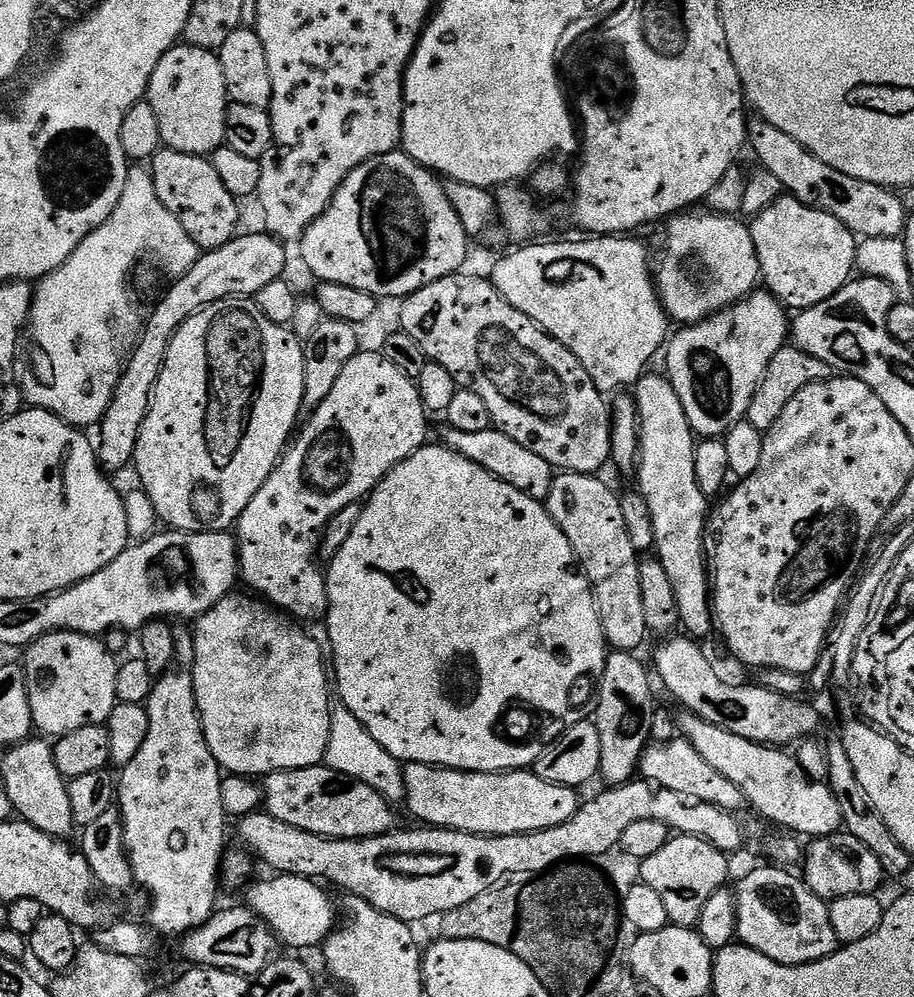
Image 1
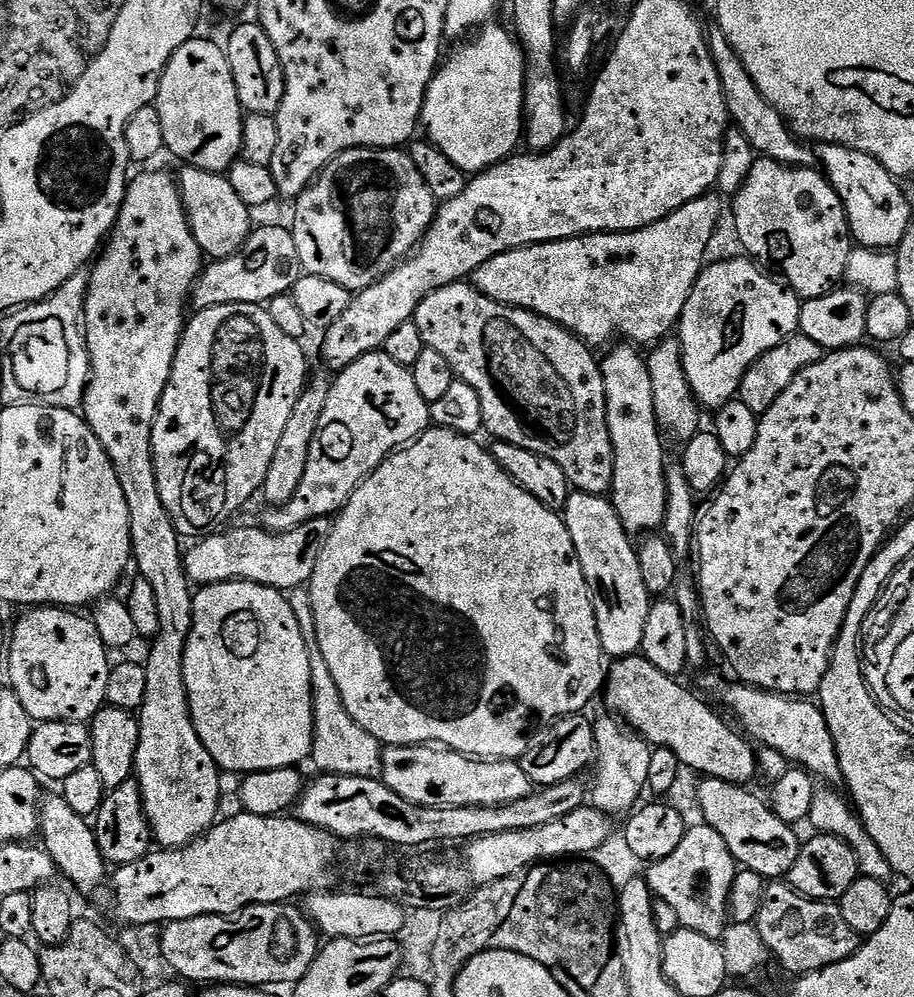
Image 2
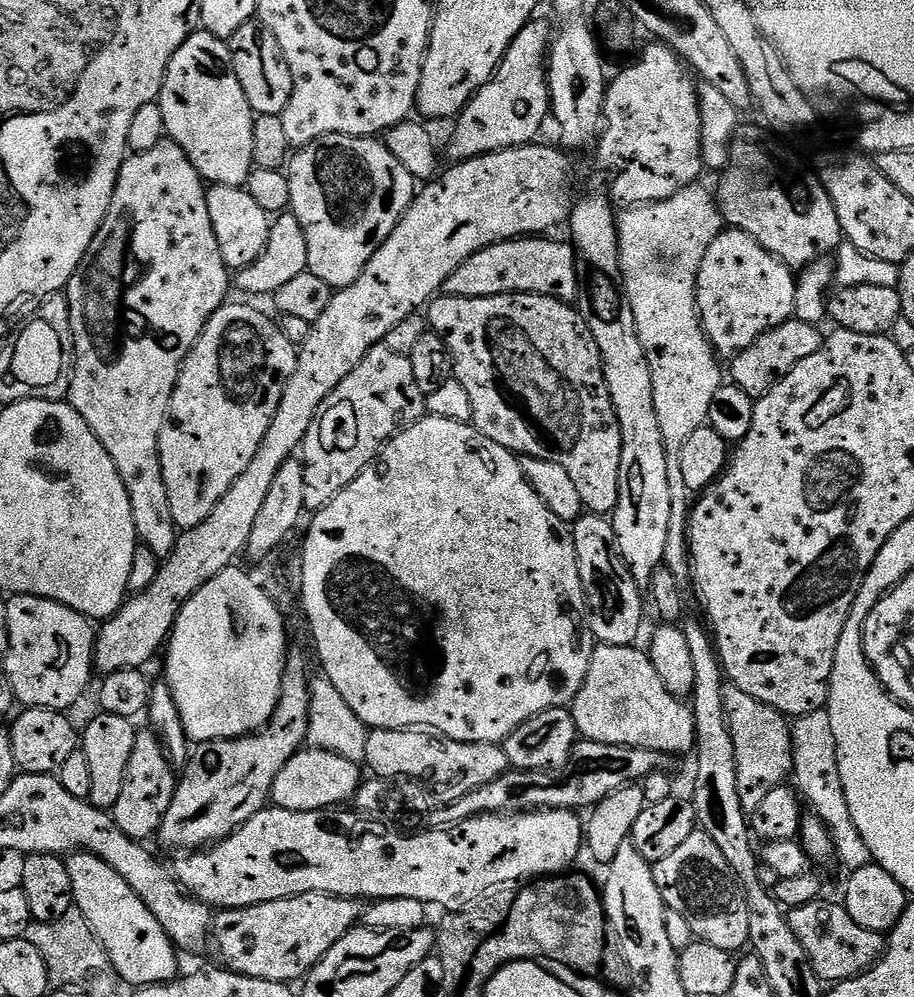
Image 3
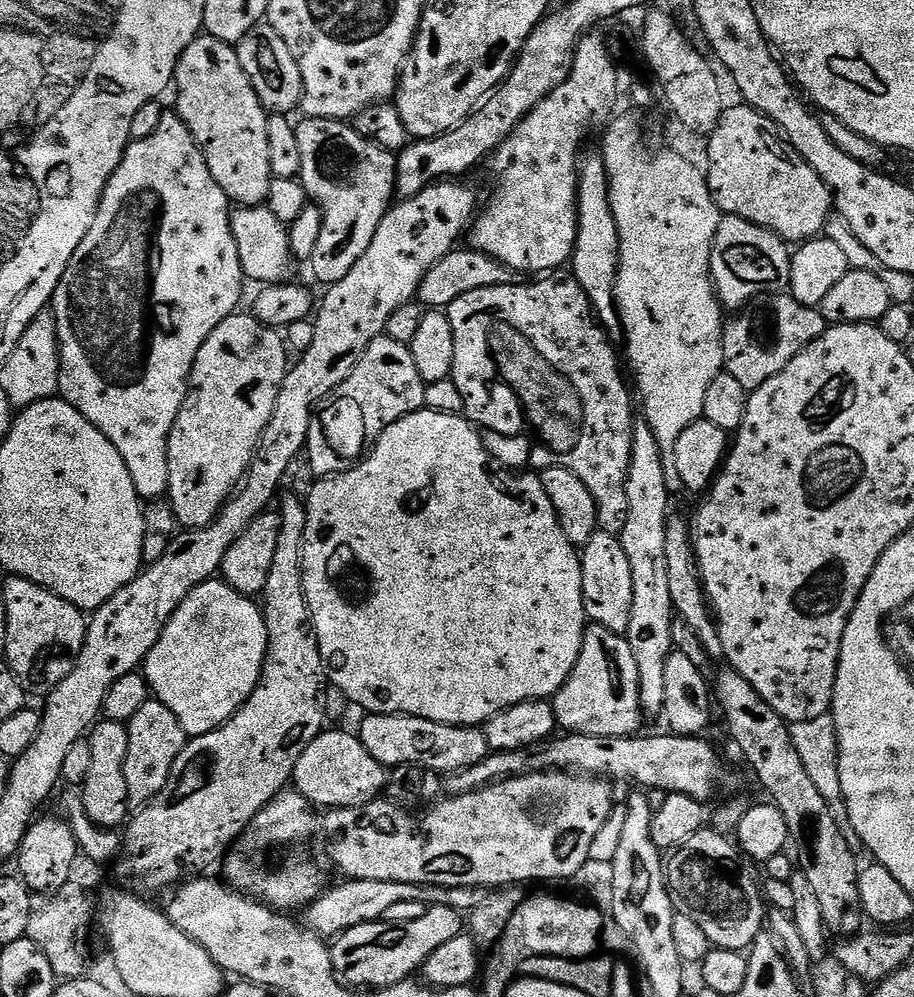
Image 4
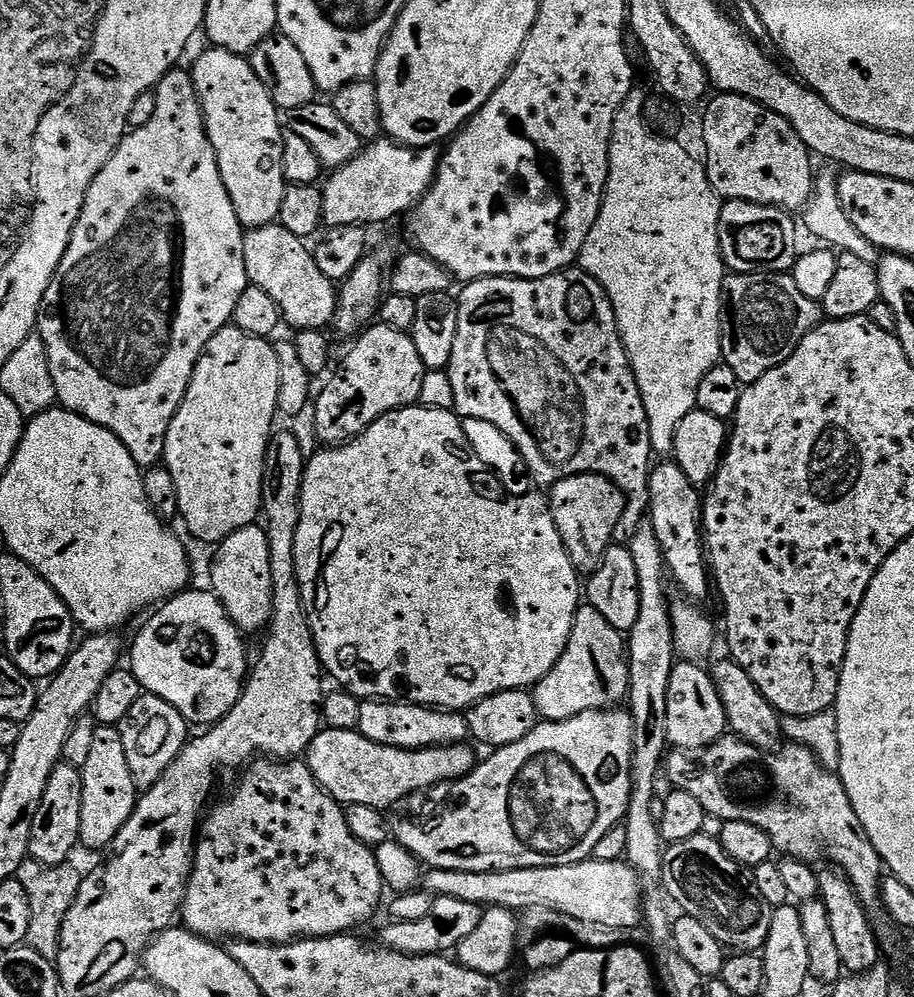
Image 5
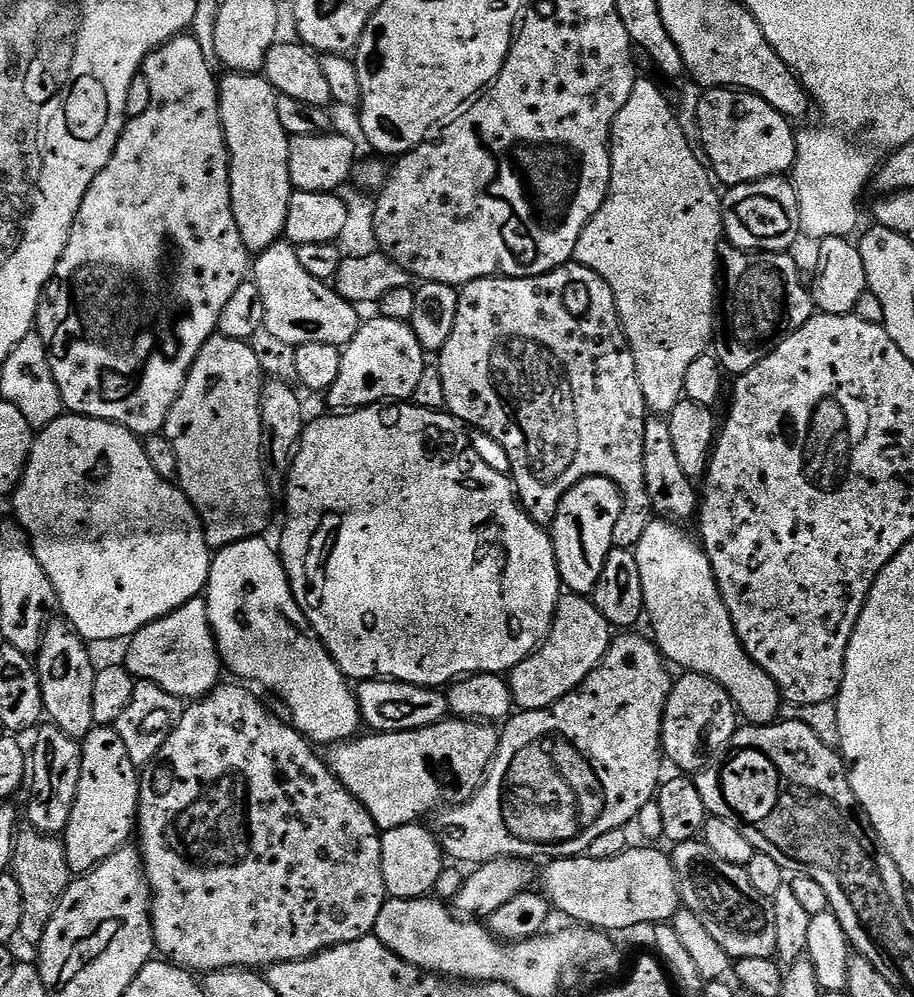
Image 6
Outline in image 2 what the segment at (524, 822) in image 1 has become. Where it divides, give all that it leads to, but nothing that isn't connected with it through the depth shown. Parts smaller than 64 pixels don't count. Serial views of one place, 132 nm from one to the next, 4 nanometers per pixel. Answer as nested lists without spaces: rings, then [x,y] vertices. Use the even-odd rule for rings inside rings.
[[[389,744],[382,754],[380,776],[394,794],[417,802],[458,802],[462,808],[499,808],[502,804],[518,802],[534,791],[532,779],[514,760],[482,760],[446,748],[443,744]]]

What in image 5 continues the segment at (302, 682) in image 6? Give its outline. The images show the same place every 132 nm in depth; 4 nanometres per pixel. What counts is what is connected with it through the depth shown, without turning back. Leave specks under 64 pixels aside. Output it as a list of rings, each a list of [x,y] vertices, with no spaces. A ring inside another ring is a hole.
[[[259,523],[246,526],[234,534],[230,534],[230,538],[222,541],[215,552],[216,557],[212,560],[211,591],[216,593],[226,614],[230,614],[233,622],[240,627],[241,633],[263,633],[272,620],[272,579],[270,578],[270,546],[267,531]]]

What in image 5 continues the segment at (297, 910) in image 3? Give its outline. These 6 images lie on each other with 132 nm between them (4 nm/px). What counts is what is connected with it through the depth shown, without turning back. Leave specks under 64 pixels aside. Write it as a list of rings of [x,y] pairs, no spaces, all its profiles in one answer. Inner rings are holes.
[[[591,858],[587,860],[580,860],[579,862],[577,862],[577,864],[567,864],[566,866],[542,866],[541,868],[523,868],[522,870],[502,870],[501,872],[475,872],[474,870],[438,870],[437,868],[428,868],[422,876],[423,891],[430,893],[430,895],[432,895],[433,898],[438,896],[445,896],[446,898],[459,898],[461,902],[474,902],[475,904],[483,906],[484,908],[510,908],[513,910],[525,910],[527,908],[544,907],[548,911],[557,912],[563,918],[567,918],[569,921],[572,922],[579,922],[582,924],[589,924],[590,922],[599,922],[602,926],[614,926],[615,928],[627,928],[629,930],[635,929],[635,924],[637,923],[639,925],[642,920],[642,913],[644,911],[644,897],[646,895],[646,888],[643,888],[643,886],[645,887],[645,885],[642,883],[642,877],[640,873],[637,872],[631,864],[625,862],[624,860],[611,860],[610,862],[602,862],[601,860],[593,860]]]

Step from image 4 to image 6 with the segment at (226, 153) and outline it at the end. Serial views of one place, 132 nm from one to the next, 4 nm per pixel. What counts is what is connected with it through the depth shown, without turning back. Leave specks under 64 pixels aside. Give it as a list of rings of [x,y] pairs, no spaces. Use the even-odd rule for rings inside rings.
[[[234,72],[224,74],[219,77],[218,87],[220,90],[220,121],[224,131],[224,141],[228,147],[228,169],[230,170],[230,198],[232,199],[232,209],[234,210],[234,222],[238,222],[238,234],[242,234],[242,242],[248,247],[249,253],[259,254],[265,252],[270,246],[281,243],[286,226],[286,214],[290,210],[290,198],[294,191],[292,179],[290,178],[290,137],[288,131],[282,126],[282,121],[278,118],[278,106],[276,97],[278,95],[272,83],[265,80],[263,75],[249,74],[246,72]]]

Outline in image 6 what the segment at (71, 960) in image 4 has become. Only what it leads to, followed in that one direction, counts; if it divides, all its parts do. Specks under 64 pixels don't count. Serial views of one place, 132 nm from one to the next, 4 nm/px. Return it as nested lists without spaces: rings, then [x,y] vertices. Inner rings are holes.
[[[28,826],[16,833],[16,845],[12,855],[10,874],[22,889],[22,926],[19,939],[32,946],[39,946],[42,934],[46,934],[46,926],[50,926],[50,918],[66,891],[74,873],[66,862],[66,850],[63,839],[47,836]]]

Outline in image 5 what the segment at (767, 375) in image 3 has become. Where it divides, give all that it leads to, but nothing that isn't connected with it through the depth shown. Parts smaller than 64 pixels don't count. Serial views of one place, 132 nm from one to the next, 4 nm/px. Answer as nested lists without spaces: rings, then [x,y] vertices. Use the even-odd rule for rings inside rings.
[[[738,272],[725,275],[724,293],[720,299],[720,354],[722,362],[726,366],[730,366],[730,370],[734,370],[741,385],[747,386],[758,382],[758,378],[762,378],[762,374],[770,374],[770,370],[774,370],[774,366],[782,366],[782,362],[786,362],[786,358],[790,358],[790,354],[794,354],[794,350],[798,350],[798,342],[802,342],[802,338],[806,338],[808,331],[821,323],[821,320],[821,305],[815,300],[806,298],[806,294],[802,294],[802,290],[798,290],[798,282],[794,282],[794,278],[790,274],[783,272]]]

